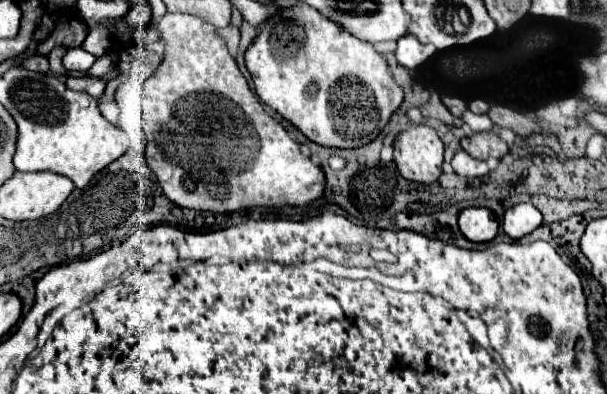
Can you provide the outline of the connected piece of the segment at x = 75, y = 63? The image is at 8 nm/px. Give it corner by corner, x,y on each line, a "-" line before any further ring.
74,47
74,49
68,49
62,63
68,71
88,71
92,67
92,63
96,61
94,55
90,55
88,51
84,51
82,47

